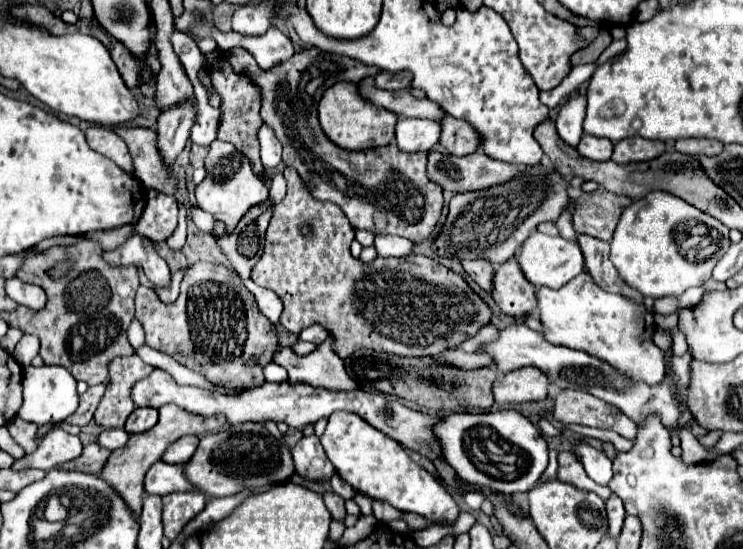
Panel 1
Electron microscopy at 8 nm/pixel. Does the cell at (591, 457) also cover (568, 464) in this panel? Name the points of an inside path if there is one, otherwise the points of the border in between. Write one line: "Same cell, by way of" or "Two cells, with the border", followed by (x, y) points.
Two cells, with the border (573, 451), (575, 453), (575, 456), (583, 463), (585, 472), (587, 472), (588, 477), (592, 481), (595, 481), (596, 485), (607, 486)

